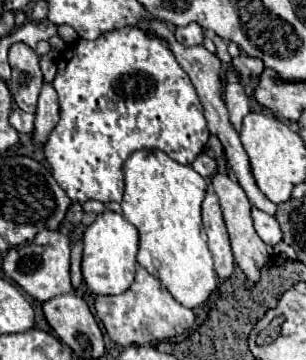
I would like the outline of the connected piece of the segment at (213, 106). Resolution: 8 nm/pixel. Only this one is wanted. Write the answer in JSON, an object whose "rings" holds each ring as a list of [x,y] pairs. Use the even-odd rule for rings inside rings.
{"rings":[[[155,18],[145,20],[145,24],[147,24],[147,32],[149,32],[151,36],[163,38],[163,40],[167,42],[167,46],[169,46],[171,52],[173,52],[173,56],[177,58],[177,62],[183,66],[183,70],[189,74],[191,82],[195,84],[195,90],[197,90],[197,94],[199,94],[199,98],[201,98],[201,104],[203,104],[203,108],[205,108],[205,118],[207,118],[209,130],[211,130],[211,134],[217,134],[217,138],[221,140],[221,144],[223,144],[223,148],[225,148],[227,164],[229,164],[231,170],[235,172],[235,176],[237,176],[241,188],[245,190],[247,198],[251,200],[251,204],[253,204],[255,208],[259,208],[259,210],[263,210],[263,212],[267,212],[267,214],[273,216],[275,210],[277,210],[277,206],[275,206],[269,198],[265,198],[265,194],[257,188],[255,178],[253,178],[253,174],[251,174],[249,156],[247,156],[247,152],[245,152],[243,146],[241,146],[239,132],[233,128],[233,124],[231,124],[231,120],[229,120],[229,114],[227,114],[227,108],[225,108],[225,102],[223,102],[223,98],[221,98],[221,62],[219,62],[219,58],[217,58],[215,54],[207,52],[205,46],[201,46],[201,44],[199,44],[199,46],[183,46],[183,44],[179,44],[179,42],[175,40],[175,36],[173,36],[173,30],[171,30],[167,24],[163,24],[163,22],[155,20]]]}

